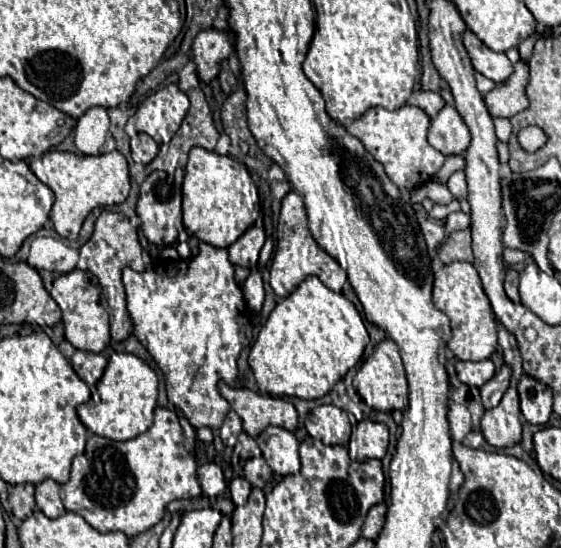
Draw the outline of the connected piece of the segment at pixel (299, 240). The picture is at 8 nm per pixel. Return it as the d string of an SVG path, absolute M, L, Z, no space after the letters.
M289 192L281 202L281 216L279 216L279 226L277 226L277 248L275 248L275 256L271 262L271 280L269 282L271 282L271 288L275 290L275 294L285 298L311 274L317 276L333 292L341 292L343 284L347 282L347 274L337 264L337 260L331 258L325 250L321 250L317 246L317 242L313 240L313 236L307 228L307 212L305 212L305 204L303 204L301 196L295 192Z

